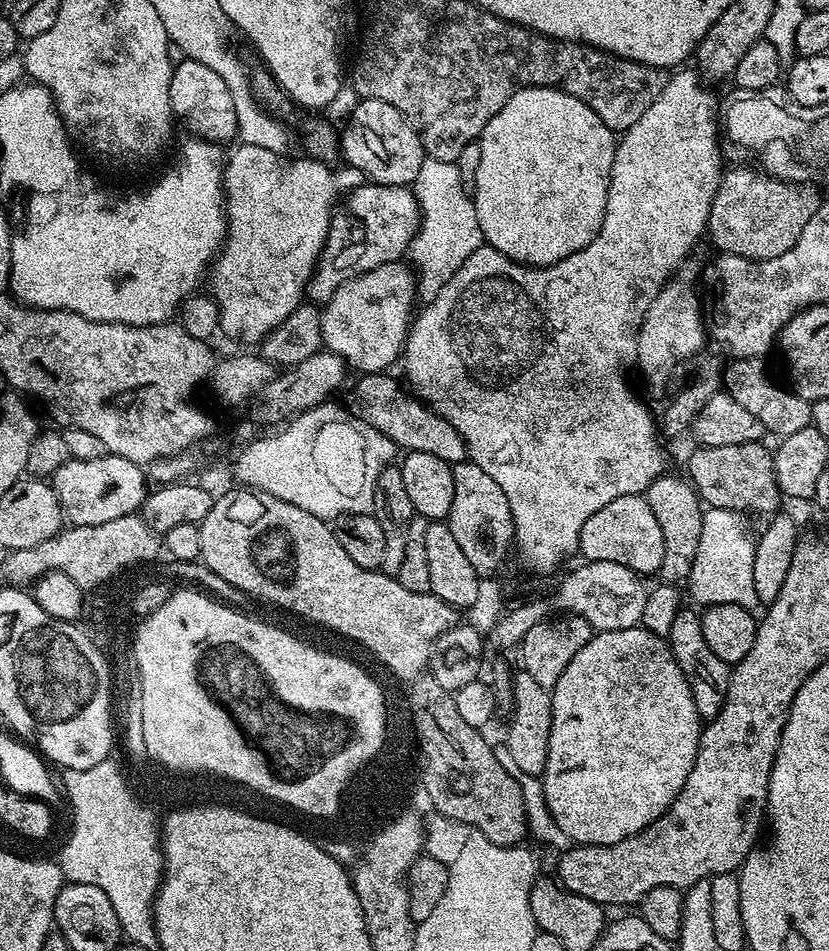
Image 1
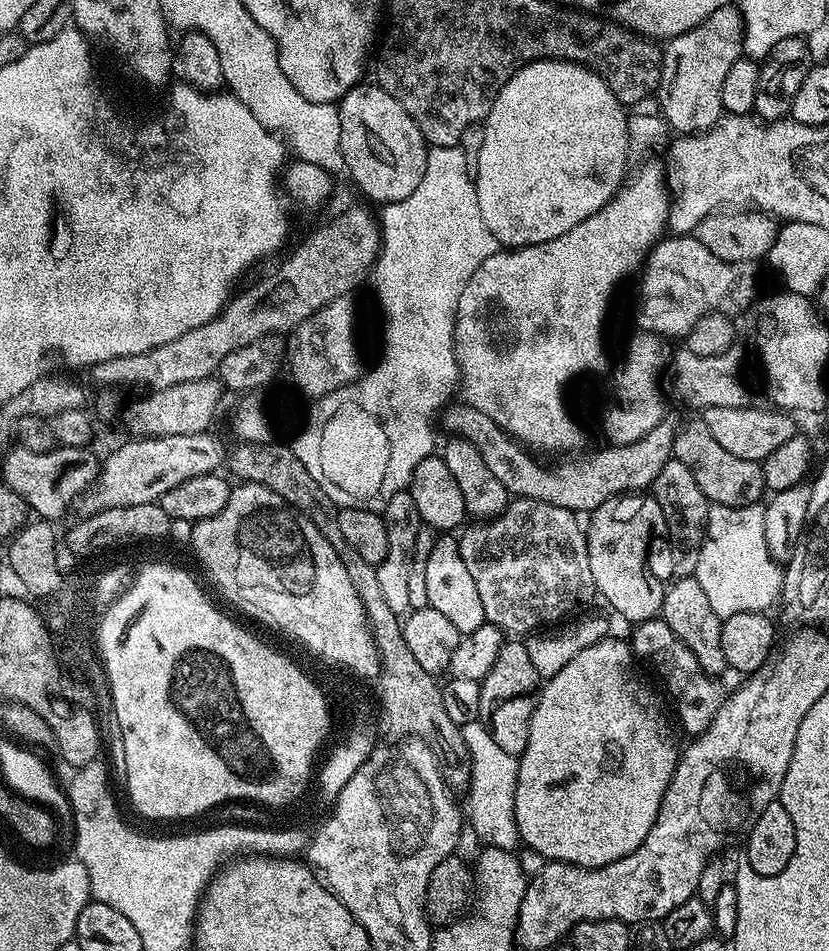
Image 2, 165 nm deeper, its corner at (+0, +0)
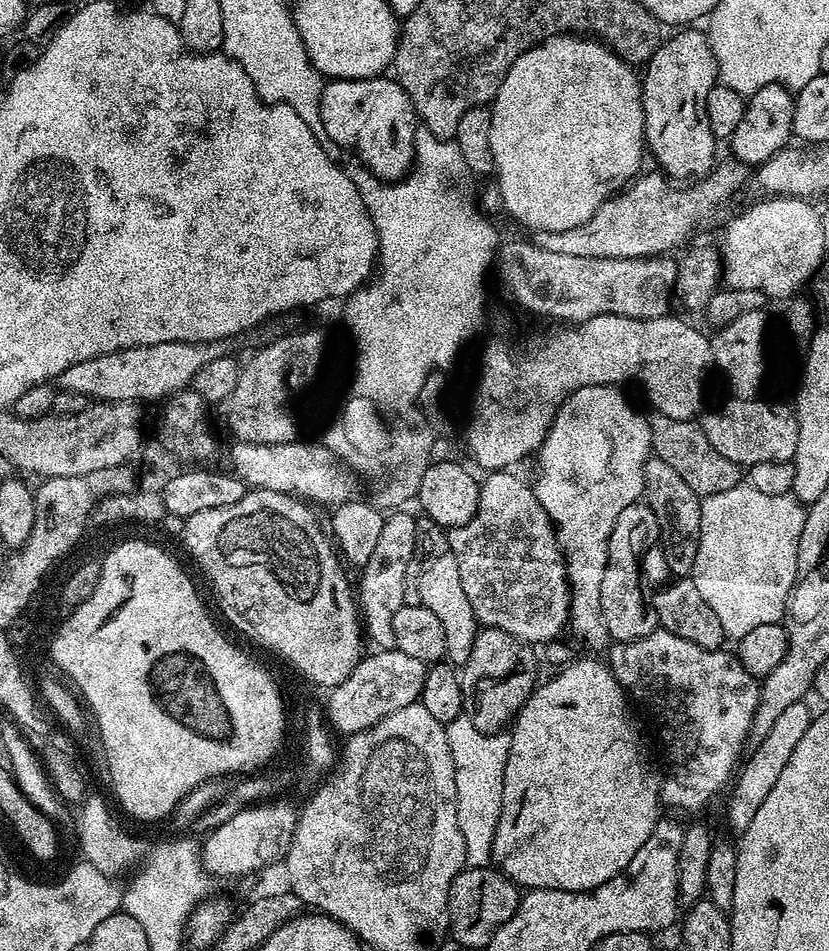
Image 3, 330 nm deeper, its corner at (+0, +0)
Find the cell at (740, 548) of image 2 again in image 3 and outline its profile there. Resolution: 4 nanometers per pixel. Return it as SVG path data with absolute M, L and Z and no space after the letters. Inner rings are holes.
M741 486L734 490L726 490L726 494L714 494L713 496L703 497L700 506L700 545L698 554L694 562L694 570L690 579L694 586L698 586L702 598L706 598L706 603L714 614L718 614L718 622L722 622L722 630L725 637L739 638L750 634L750 630L755 630L758 626L767 624L778 624L785 619L788 598L792 594L792 585L796 582L796 563L798 562L798 546L800 545L800 535L804 529L804 517L806 515L805 505L791 495L771 496L770 494L761 494L758 490Z

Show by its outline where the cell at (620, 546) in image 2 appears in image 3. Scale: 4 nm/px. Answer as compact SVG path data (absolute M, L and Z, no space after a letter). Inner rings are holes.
M637 502L626 506L614 522L608 539L608 561L602 574L602 618L613 641L633 640L657 631L656 611L652 609L649 597L644 597L644 580L640 577L644 551L657 543L660 527L656 515L647 503Z

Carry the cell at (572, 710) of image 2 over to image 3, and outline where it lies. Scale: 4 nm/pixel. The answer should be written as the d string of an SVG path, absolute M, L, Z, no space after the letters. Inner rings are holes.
M573 659L567 666L561 667L557 676L541 683L520 708L510 728L508 742L508 761L504 767L504 785L502 786L502 806L498 826L492 843L492 860L495 867L503 872L513 884L524 890L534 888L561 888L567 892L586 892L604 884L610 878L620 875L624 867L634 858L634 854L650 838L654 830L658 813L658 780L652 777L652 764L648 761L648 752L644 749L644 740L638 729L632 725L632 716L628 713L629 697L623 686L616 681L616 675L607 663L596 660Z

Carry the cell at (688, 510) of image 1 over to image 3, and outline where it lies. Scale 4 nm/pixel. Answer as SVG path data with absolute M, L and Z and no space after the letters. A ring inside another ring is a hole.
M650 458L644 463L644 490L643 499L648 508L656 515L660 527L658 537L659 547L664 547L664 564L676 578L691 577L694 562L700 545L700 506L701 497L686 486L680 477L667 462Z

